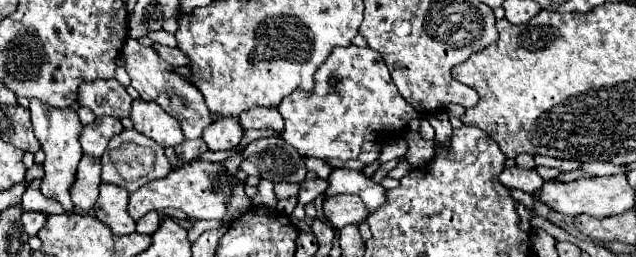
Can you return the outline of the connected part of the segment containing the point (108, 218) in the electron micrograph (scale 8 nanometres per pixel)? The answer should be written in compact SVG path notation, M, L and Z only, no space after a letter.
M101 182L99 198L93 210L95 216L103 224L107 224L117 236L135 232L135 220L127 212L127 202L129 202L129 192L125 188Z

